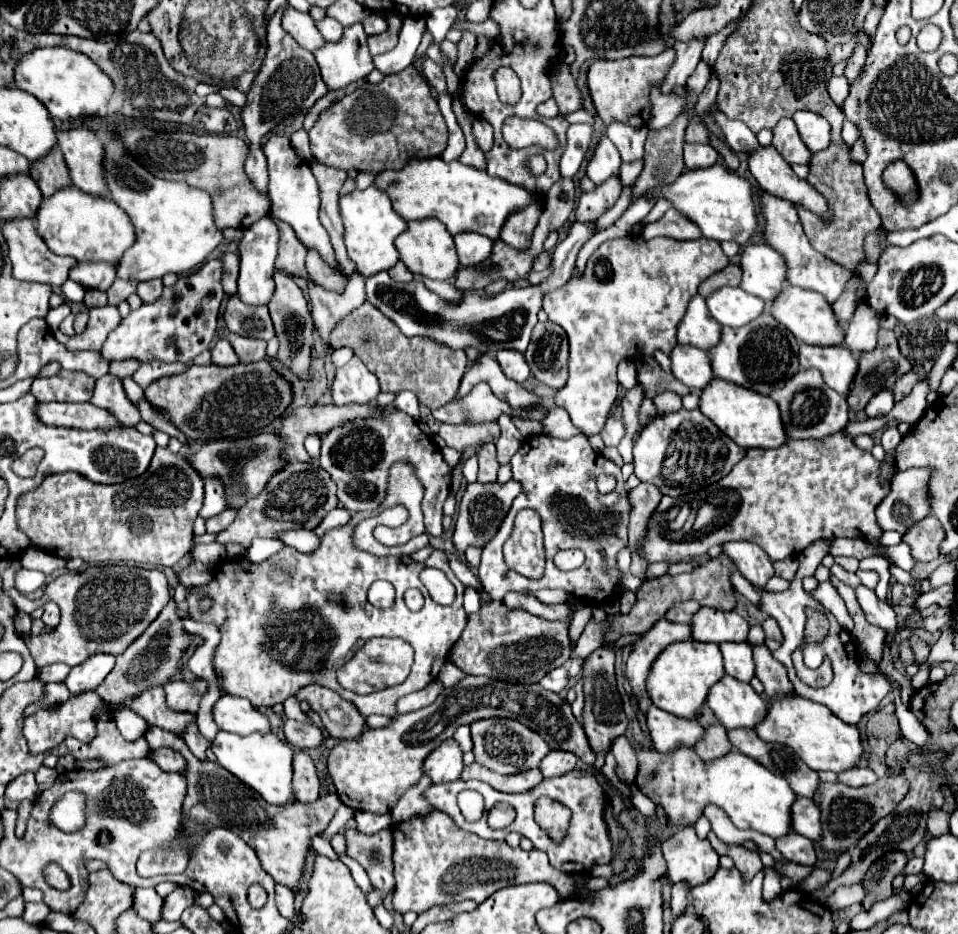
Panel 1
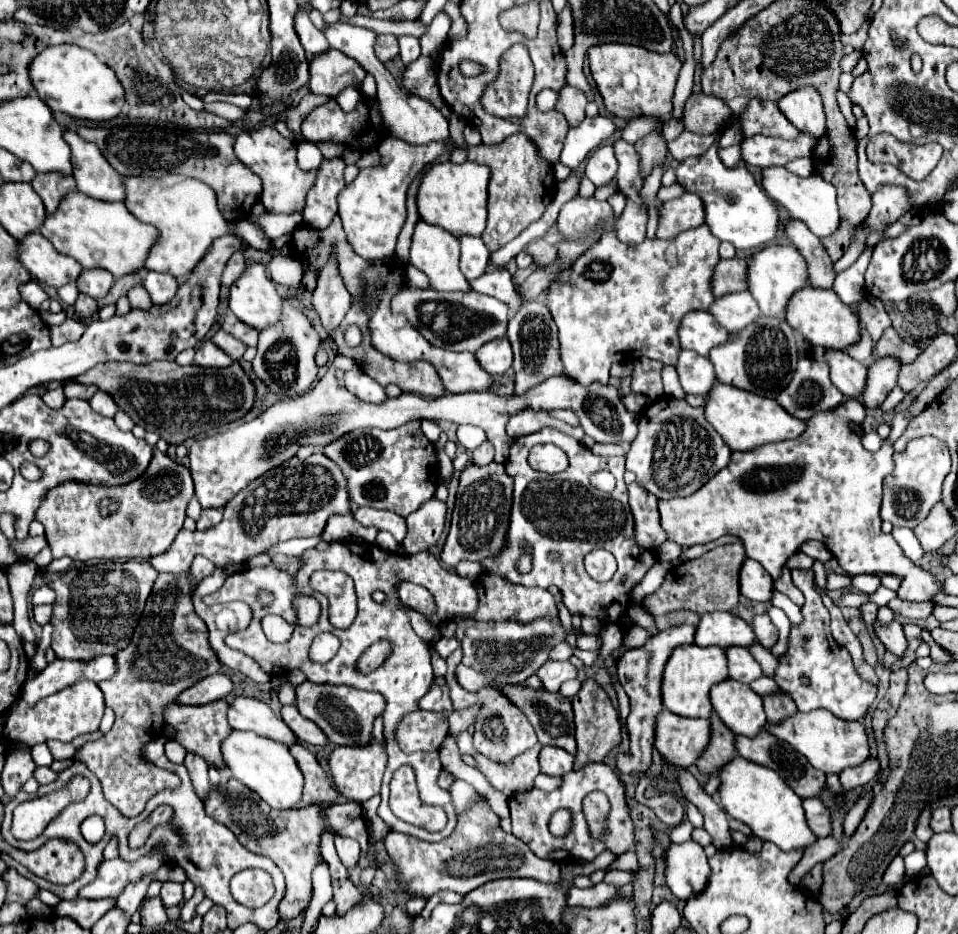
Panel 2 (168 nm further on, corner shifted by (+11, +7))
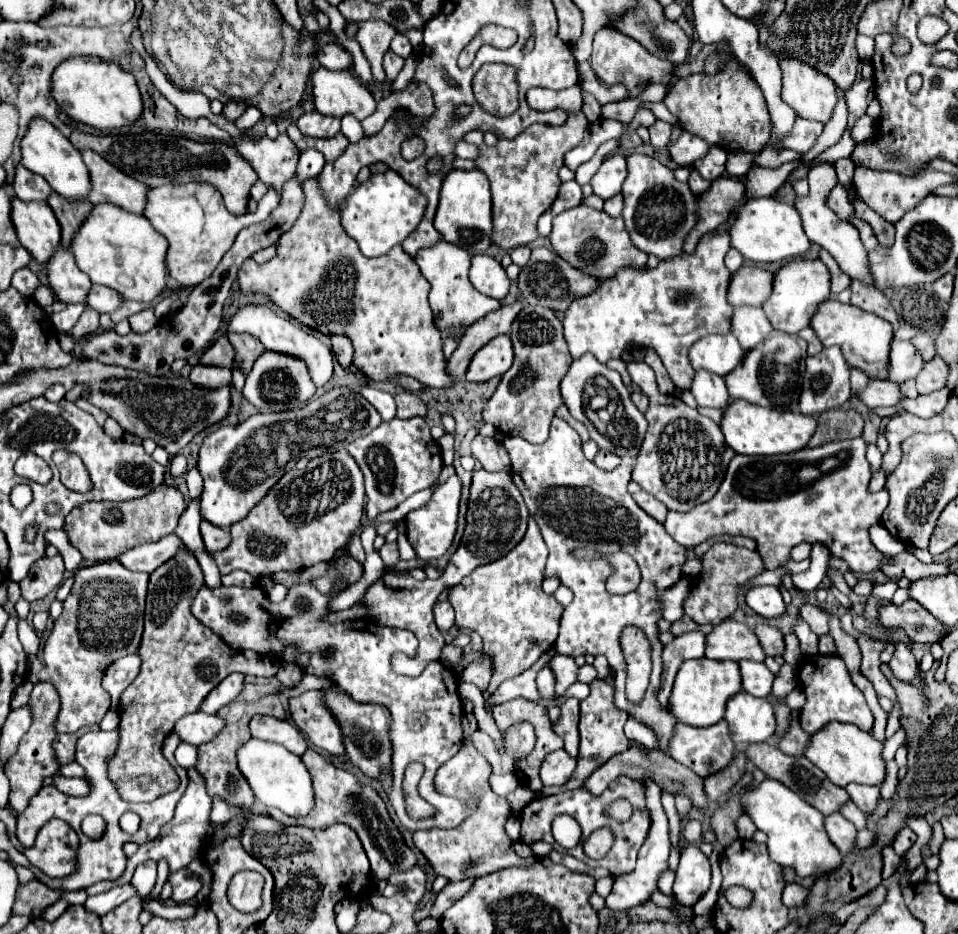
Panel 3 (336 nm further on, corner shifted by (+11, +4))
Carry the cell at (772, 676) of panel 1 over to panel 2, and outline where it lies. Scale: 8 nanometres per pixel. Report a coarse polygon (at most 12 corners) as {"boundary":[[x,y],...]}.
{"boundary":[[765,695],[771,725],[797,711],[789,695]]}

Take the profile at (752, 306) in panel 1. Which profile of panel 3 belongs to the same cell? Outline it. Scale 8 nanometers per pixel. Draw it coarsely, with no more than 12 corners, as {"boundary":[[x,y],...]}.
{"boundary":[[737,306],[731,332],[743,350],[753,348],[771,324],[761,308]]}

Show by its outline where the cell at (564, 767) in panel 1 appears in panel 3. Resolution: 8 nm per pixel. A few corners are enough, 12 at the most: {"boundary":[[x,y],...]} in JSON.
{"boundary":[[565,750],[549,752],[541,764],[543,786],[563,786],[575,770]]}

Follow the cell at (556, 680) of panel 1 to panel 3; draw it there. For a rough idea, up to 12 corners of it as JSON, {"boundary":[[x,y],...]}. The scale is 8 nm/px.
{"boundary":[[555,656],[549,668],[555,674],[555,692],[577,682],[577,664],[571,656]]}

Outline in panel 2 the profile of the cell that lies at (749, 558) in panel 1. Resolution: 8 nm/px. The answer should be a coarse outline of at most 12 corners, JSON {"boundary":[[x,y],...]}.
{"boundary":[[753,559],[741,567],[741,595],[763,603],[773,579]]}

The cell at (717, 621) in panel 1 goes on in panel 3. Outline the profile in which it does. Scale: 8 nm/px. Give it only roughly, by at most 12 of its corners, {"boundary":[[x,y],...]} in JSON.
{"boundary":[[725,620],[705,634],[713,660],[763,662],[753,630]]}

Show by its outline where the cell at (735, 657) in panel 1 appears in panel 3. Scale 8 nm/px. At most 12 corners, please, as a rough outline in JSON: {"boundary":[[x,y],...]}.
{"boundary":[[737,662],[743,690],[771,692],[773,674],[763,662]]}

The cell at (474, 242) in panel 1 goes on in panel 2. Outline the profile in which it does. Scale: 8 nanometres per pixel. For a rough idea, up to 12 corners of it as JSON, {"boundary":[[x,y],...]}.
{"boundary":[[461,237],[461,273],[473,281],[489,267],[479,237]]}

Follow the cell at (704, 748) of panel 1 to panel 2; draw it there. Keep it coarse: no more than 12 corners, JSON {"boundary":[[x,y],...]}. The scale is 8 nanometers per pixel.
{"boundary":[[715,711],[711,743],[697,761],[707,777],[737,755],[735,735]]}

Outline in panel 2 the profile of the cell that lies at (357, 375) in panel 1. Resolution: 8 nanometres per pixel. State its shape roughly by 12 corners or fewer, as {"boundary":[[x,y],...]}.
{"boundary":[[359,367],[345,373],[345,387],[361,401],[387,401],[385,387]]}

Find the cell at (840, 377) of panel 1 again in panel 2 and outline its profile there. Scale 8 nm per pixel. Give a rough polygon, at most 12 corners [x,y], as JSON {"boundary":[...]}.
{"boundary":[[829,351],[831,381],[845,395],[865,391],[867,365]]}

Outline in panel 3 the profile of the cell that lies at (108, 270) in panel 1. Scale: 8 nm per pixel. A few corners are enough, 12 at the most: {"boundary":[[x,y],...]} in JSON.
{"boundary":[[93,284],[87,304],[111,314],[121,306],[115,290]]}

